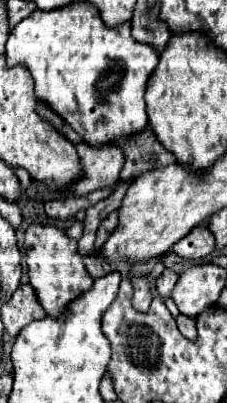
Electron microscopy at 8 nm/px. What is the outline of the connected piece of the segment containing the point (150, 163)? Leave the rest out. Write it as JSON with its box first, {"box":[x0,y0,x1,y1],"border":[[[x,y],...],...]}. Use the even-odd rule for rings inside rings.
{"box":[119,130,175,182],"border":[[[151,130],[141,132],[141,136],[131,136],[131,138],[121,140],[119,148],[125,154],[125,166],[119,174],[119,182],[135,180],[143,172],[163,168],[175,162],[175,156],[157,142]]]}

